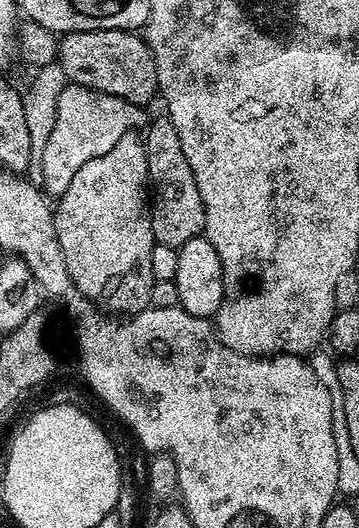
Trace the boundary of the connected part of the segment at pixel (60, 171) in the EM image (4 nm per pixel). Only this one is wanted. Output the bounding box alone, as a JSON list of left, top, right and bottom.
[43,83,148,199]

